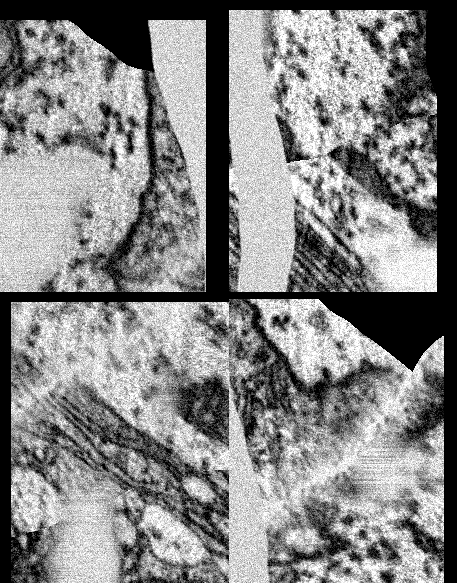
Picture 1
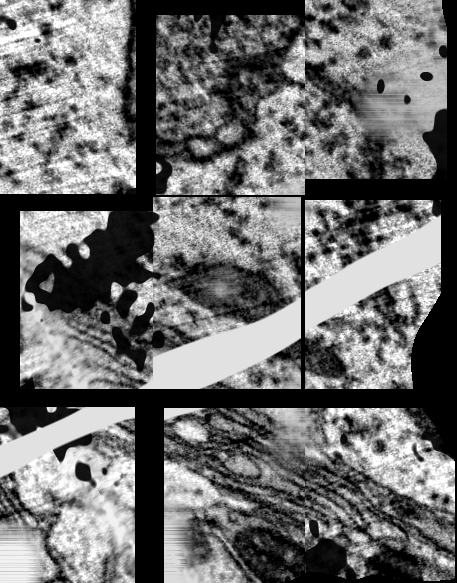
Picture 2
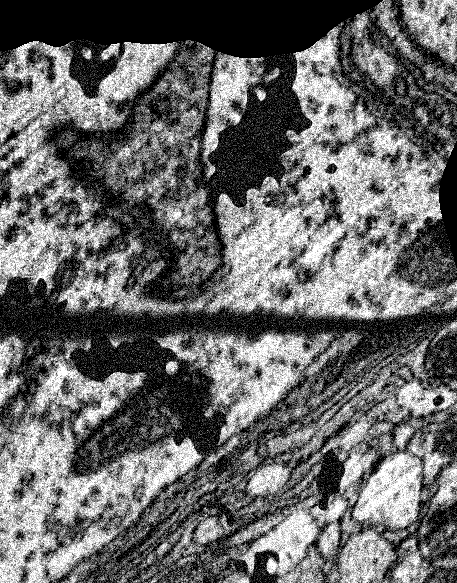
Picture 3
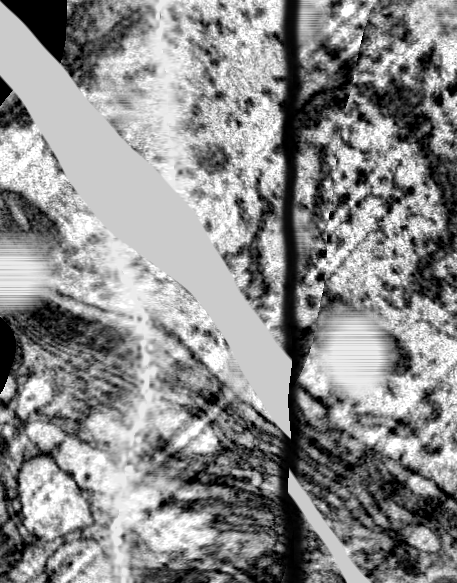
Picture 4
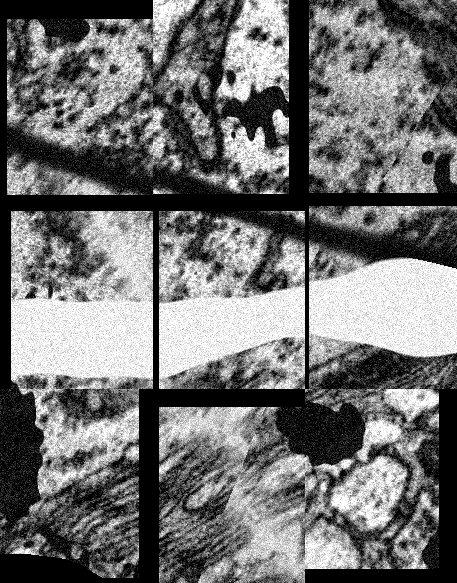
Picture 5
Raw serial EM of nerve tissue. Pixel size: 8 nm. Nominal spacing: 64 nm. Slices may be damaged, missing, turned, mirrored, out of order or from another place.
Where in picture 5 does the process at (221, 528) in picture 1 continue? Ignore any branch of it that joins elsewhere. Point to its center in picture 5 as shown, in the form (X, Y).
(205, 494)

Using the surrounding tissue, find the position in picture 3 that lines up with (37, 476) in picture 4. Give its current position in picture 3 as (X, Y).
(407, 470)

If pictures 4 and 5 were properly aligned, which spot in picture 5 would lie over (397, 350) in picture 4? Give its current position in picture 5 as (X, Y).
(75, 393)

